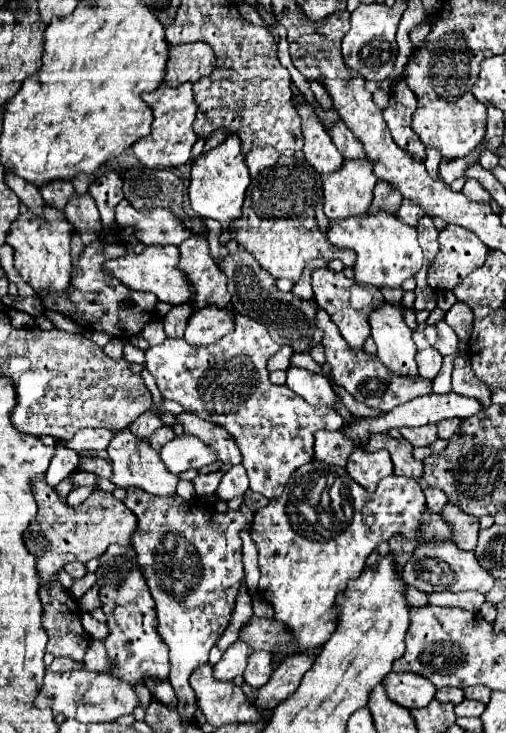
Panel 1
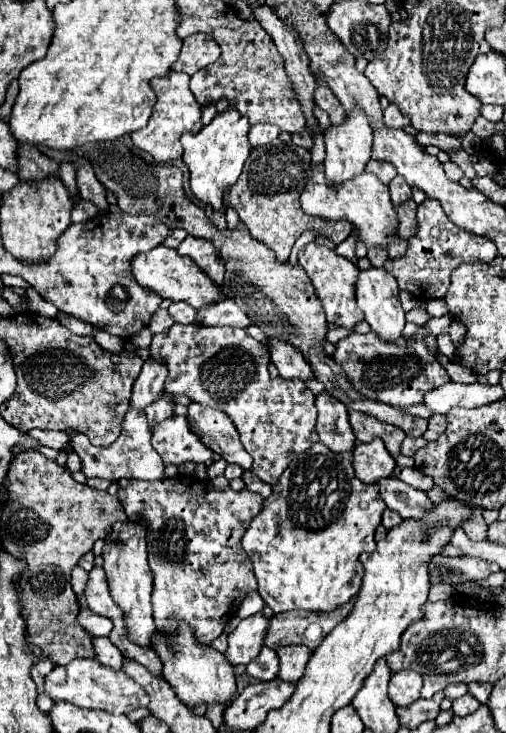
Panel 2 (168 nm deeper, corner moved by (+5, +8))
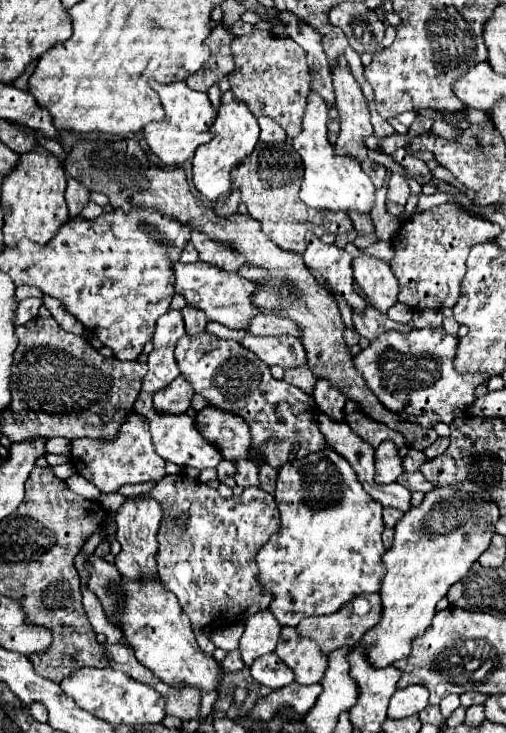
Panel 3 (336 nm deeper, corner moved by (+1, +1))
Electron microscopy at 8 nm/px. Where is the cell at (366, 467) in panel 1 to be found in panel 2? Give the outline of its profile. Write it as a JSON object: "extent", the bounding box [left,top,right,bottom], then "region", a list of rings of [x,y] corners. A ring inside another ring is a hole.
{"extent":[352,438,396,484],"region":[[[374,438],[368,444],[358,444],[354,448],[352,456],[354,456],[352,466],[354,466],[356,478],[366,484],[392,476],[392,470],[396,466],[394,458],[388,454],[388,450],[380,438]]]}

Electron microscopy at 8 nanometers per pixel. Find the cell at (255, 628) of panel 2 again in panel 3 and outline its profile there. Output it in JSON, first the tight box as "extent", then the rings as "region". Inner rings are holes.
{"extent":[240,609,280,665],"region":[[[264,609],[246,621],[246,631],[240,639],[240,653],[246,665],[252,665],[258,657],[274,651],[280,635],[280,623]]]}

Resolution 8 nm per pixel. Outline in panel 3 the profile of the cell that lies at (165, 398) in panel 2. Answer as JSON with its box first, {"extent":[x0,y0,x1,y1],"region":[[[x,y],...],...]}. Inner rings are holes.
{"extent":[154,375,194,415],"region":[[[180,375],[166,389],[162,389],[154,395],[154,409],[156,411],[172,411],[172,415],[186,413],[186,409],[190,407],[192,395],[194,395],[192,387]]]}

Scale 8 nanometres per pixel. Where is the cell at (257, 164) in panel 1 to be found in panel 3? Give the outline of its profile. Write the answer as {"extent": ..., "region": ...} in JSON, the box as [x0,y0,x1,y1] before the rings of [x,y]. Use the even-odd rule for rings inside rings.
{"extent":[258,117,286,143],"region":[[[260,117],[258,125],[260,125],[260,141],[262,143],[282,143],[282,141],[286,141],[286,133],[276,121],[272,121],[268,117]]]}

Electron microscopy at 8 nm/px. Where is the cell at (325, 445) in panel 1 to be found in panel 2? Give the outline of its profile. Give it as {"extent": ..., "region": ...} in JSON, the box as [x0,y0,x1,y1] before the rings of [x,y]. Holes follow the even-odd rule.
{"extent":[316,392,356,452],"region":[[[322,392],[316,396],[316,408],[318,408],[316,430],[320,442],[330,446],[334,452],[350,452],[354,448],[356,436],[350,428],[346,406],[328,392]]]}

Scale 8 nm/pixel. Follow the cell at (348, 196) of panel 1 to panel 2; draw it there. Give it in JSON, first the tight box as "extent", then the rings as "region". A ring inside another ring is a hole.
{"extent":[324,108,372,182],"region":[[[354,108],[350,114],[346,114],[346,120],[338,126],[330,126],[324,132],[326,138],[326,160],[324,160],[324,170],[326,178],[330,182],[344,182],[354,176],[358,176],[366,162],[370,160],[370,144],[372,144],[372,128],[368,124],[368,118],[362,108]]]}

